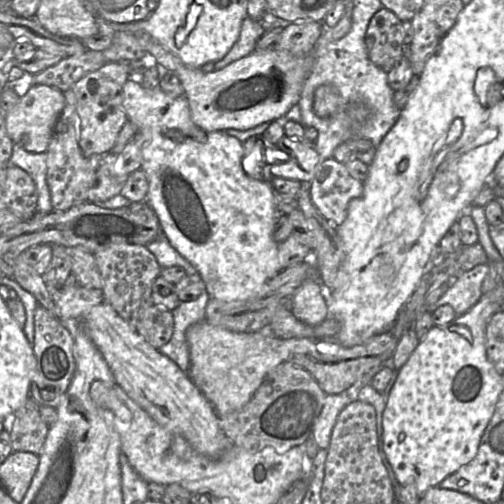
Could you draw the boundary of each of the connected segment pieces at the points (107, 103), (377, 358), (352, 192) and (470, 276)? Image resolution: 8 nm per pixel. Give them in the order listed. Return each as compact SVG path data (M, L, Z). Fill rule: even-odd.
M108 62L102 68L83 76L72 87L79 118L79 146L86 158L110 152L119 132L128 120L123 107L123 85L131 74L129 62Z
M406 303L402 307L395 323L385 332L375 335L365 343L353 347L343 347L336 339L291 338L281 339L278 352L284 362L290 362L307 370L327 395L336 395L349 388L364 372L378 372L382 366L391 363L394 351L402 335L414 328L418 310L407 310Z
M333 157L323 160L310 182L313 204L327 220L341 225L347 217L349 202L363 194L363 183L353 178L346 166Z
M480 264L460 274L451 281L451 285L435 303L425 306L423 311L434 312L442 305L450 305L457 316L472 308L483 295L481 285L489 272L487 264Z

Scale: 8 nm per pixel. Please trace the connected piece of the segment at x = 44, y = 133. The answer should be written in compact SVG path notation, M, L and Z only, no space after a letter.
M43 84L31 86L28 92L20 97L17 105L5 114L5 125L9 137L28 152L46 152L64 106L65 97L59 89Z

